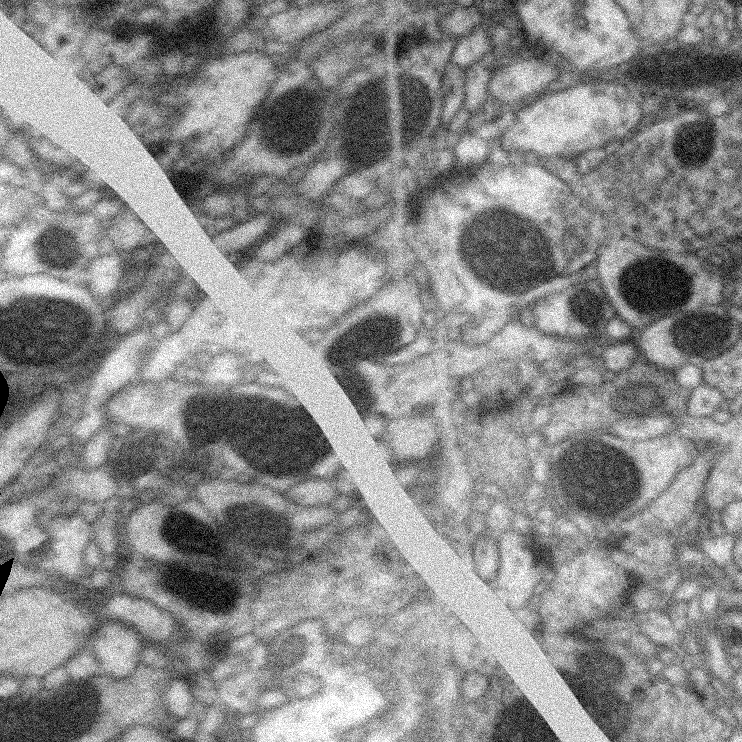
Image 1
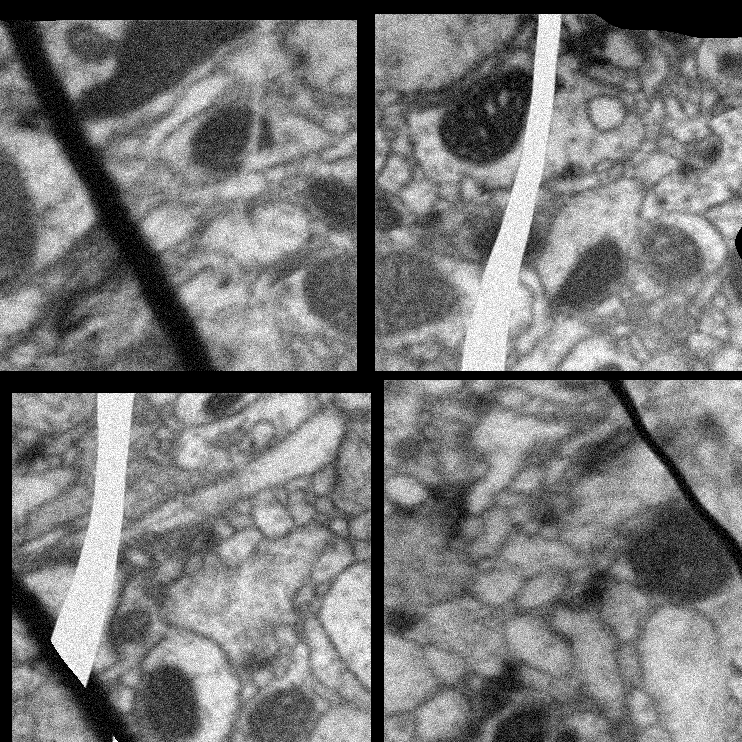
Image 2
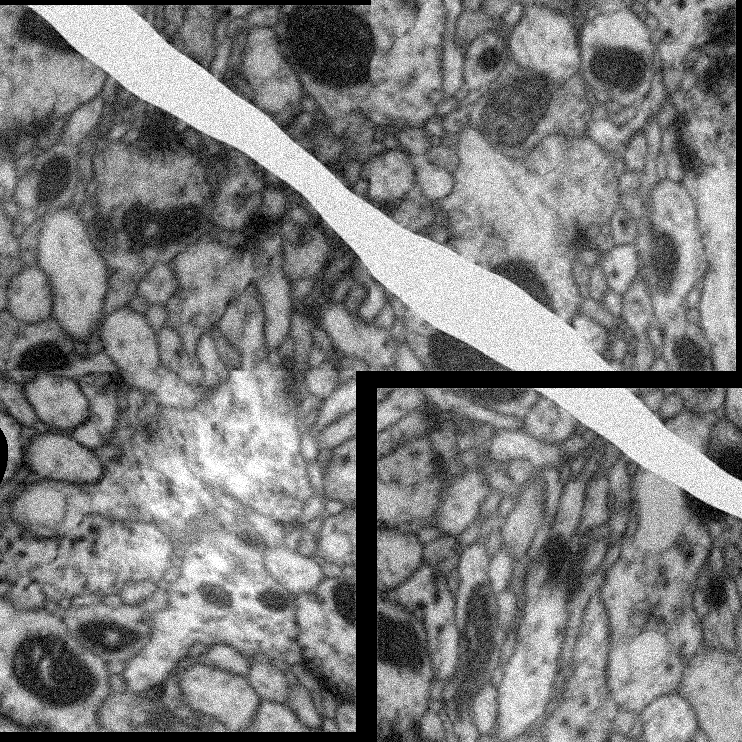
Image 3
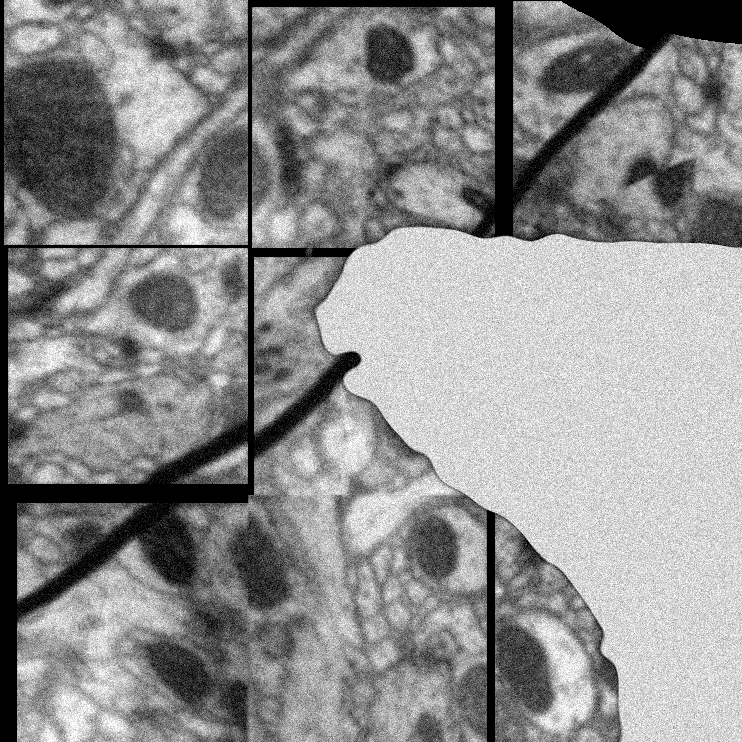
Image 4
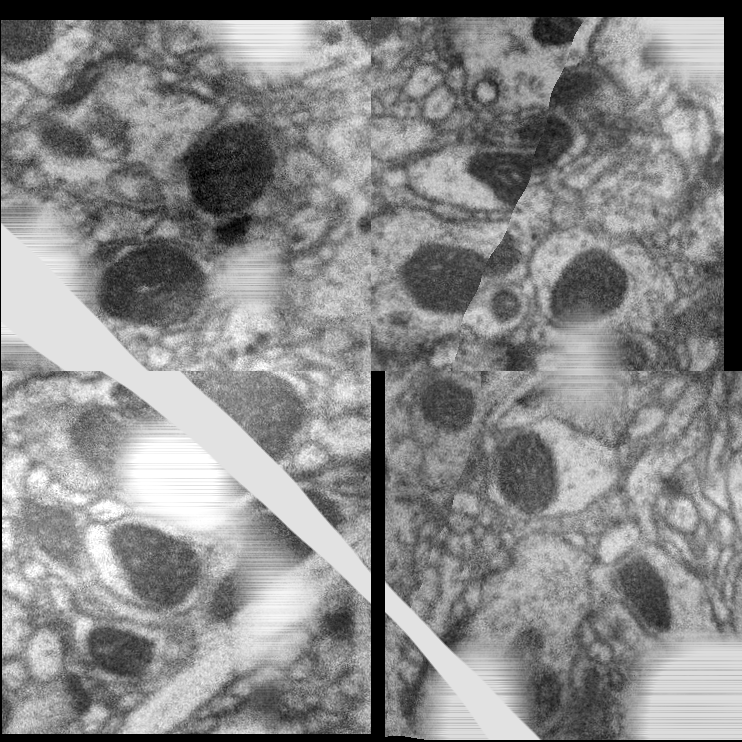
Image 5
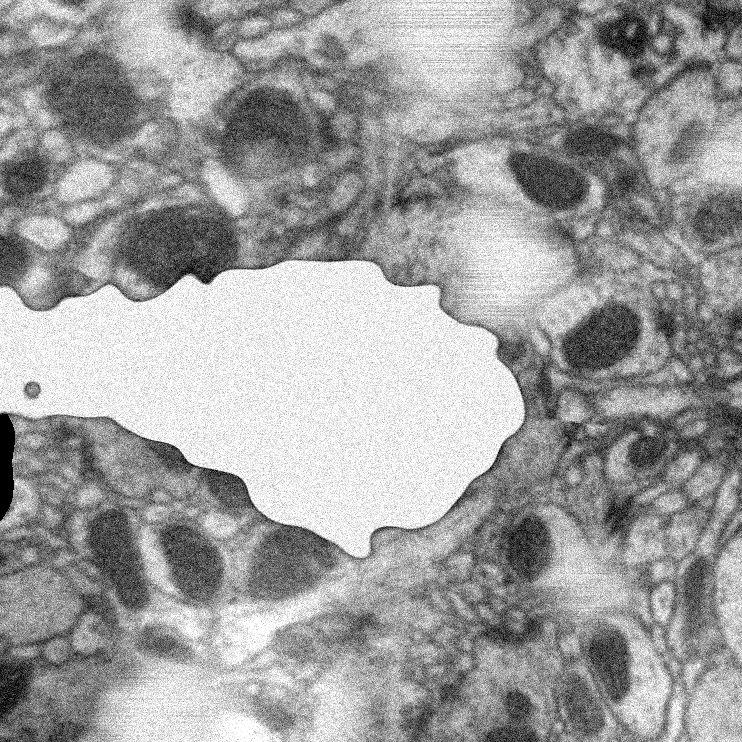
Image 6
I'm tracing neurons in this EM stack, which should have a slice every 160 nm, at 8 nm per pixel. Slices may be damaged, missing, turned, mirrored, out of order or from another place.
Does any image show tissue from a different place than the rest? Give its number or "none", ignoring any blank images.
3

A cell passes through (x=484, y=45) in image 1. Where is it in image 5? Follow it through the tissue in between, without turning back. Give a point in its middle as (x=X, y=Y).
(x=425, y=79)

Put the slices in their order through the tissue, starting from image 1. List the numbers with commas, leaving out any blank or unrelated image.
1, 5, 6, 4, 2

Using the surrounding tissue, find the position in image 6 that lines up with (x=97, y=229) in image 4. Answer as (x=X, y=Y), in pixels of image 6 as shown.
(x=120, y=173)

